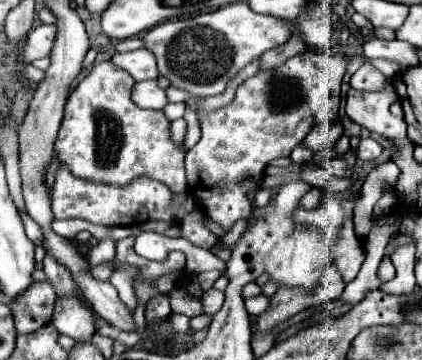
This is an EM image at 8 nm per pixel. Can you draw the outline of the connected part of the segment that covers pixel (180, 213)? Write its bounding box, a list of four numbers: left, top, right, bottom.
[52,164,198,226]

